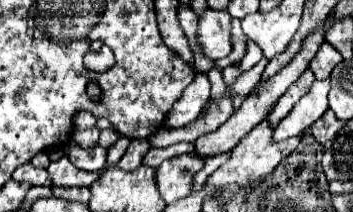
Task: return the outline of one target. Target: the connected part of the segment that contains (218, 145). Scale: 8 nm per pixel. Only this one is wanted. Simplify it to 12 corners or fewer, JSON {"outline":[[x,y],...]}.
{"outline":[[325,32],[305,48],[215,132],[195,140],[195,156],[229,152],[307,70]]}

